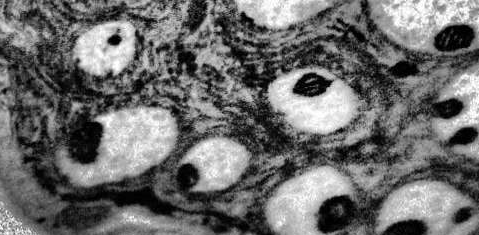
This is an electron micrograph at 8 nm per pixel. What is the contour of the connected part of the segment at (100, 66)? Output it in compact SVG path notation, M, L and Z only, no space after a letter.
M106 17L98 19L92 25L84 27L78 37L74 39L74 45L70 49L72 61L76 63L78 71L82 71L88 77L94 79L106 79L106 77L120 77L136 59L140 49L140 39L136 33L136 25L128 17Z

